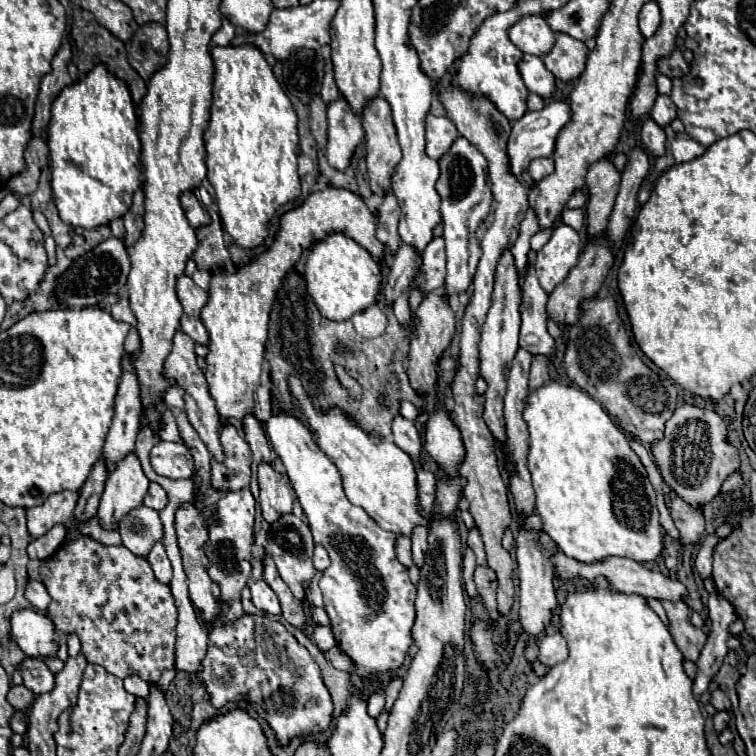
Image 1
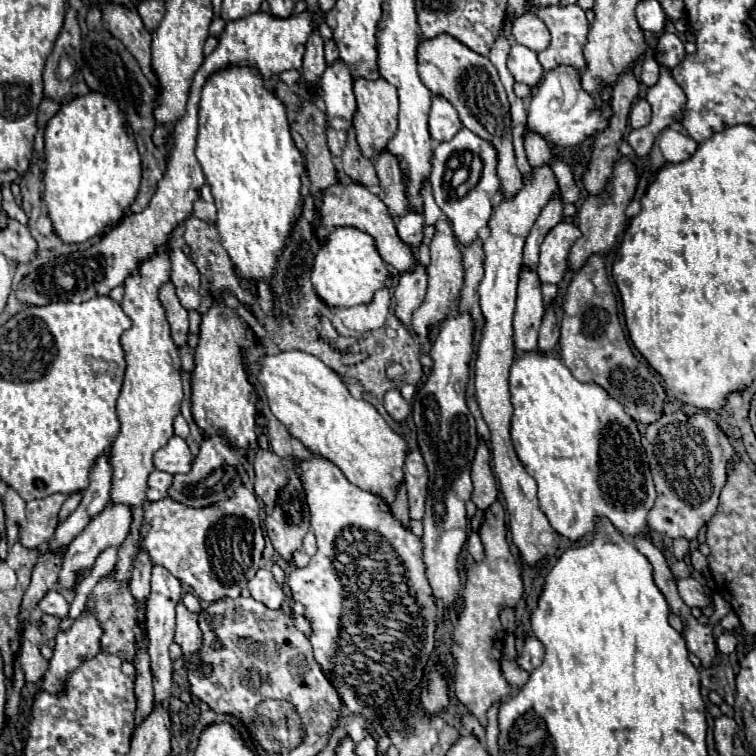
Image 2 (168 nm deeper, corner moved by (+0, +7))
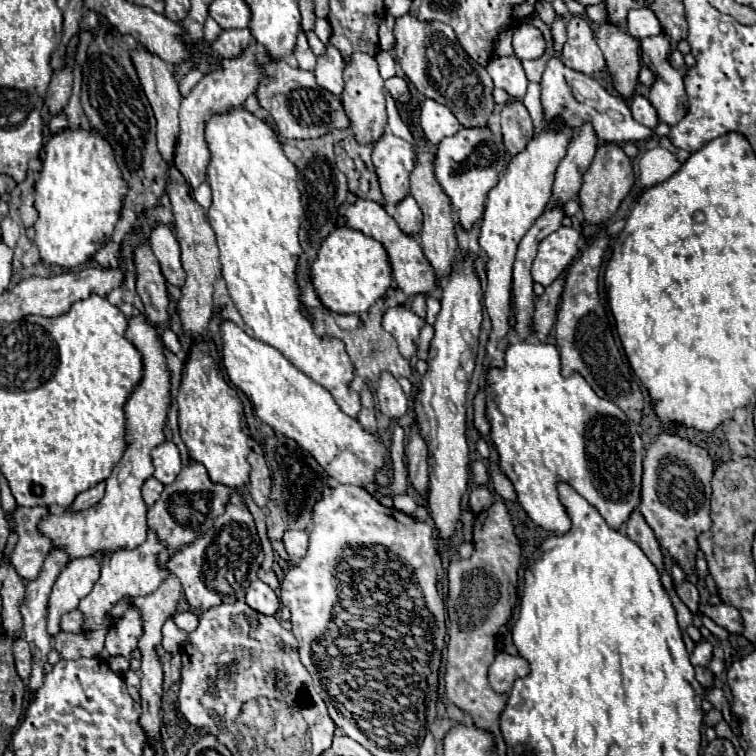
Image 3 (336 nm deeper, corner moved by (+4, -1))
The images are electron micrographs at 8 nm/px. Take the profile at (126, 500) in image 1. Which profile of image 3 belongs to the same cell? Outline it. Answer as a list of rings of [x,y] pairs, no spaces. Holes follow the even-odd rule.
[[[102,556],[76,558],[60,572],[52,586],[48,602],[48,634],[54,638],[60,632],[60,616],[78,608],[78,602],[90,594],[100,578]]]

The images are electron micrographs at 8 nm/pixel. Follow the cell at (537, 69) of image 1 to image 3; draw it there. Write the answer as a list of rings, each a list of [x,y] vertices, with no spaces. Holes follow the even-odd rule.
[[[516,56],[494,58],[488,62],[486,70],[488,70],[496,88],[506,90],[510,94],[510,98],[520,98],[520,100],[524,98],[528,80],[526,80],[524,68]]]

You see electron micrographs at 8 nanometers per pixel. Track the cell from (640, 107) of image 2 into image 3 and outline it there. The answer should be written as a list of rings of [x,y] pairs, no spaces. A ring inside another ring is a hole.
[[[632,96],[630,98],[630,110],[632,110],[632,116],[636,122],[640,122],[642,126],[648,126],[650,130],[656,128],[658,124],[658,114],[656,114],[656,108],[650,104],[650,100],[646,96]]]

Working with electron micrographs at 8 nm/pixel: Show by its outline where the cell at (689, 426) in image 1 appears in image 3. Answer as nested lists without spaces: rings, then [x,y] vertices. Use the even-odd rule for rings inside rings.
[[[660,434],[644,456],[642,494],[638,510],[654,530],[658,544],[672,556],[686,574],[696,570],[698,534],[712,526],[710,520],[710,480],[714,464],[708,452],[696,444],[690,444],[674,434]]]

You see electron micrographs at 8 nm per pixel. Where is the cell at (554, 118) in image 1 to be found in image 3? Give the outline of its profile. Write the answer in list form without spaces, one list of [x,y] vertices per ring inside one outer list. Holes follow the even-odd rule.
[[[556,18],[550,24],[550,30],[552,30],[552,56],[548,58],[546,70],[544,70],[542,80],[540,80],[544,118],[552,120],[552,118],[560,116],[574,130],[578,130],[582,126],[582,122],[590,122],[594,126],[600,142],[618,142],[618,144],[622,144],[622,142],[648,140],[652,136],[652,130],[646,128],[646,126],[640,126],[632,118],[632,112],[628,110],[628,104],[622,98],[612,96],[610,92],[606,92],[594,78],[564,66],[564,62],[560,60],[560,54],[562,54],[564,42],[566,42],[566,24],[560,18]]]

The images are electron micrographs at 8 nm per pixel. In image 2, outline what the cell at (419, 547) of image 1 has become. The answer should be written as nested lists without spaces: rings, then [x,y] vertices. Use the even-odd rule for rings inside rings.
[[[412,450],[406,456],[404,462],[404,482],[408,492],[408,506],[410,506],[410,518],[422,520],[424,518],[424,502],[426,502],[426,490],[428,490],[428,470],[424,464],[424,458],[420,450]]]

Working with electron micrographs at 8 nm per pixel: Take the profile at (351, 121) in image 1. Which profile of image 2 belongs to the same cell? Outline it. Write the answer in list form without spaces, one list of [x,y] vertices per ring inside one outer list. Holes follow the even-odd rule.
[[[342,60],[330,64],[322,76],[322,94],[324,94],[324,104],[326,104],[326,118],[332,120],[332,118],[344,118],[348,122],[352,122],[352,114],[356,114],[356,98],[352,94],[352,76],[350,76],[350,70],[346,68],[346,64]]]

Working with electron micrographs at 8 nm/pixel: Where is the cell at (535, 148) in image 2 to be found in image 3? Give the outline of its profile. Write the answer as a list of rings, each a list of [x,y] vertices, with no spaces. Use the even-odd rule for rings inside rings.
[[[512,100],[508,102],[502,112],[502,134],[504,134],[504,144],[508,148],[508,152],[514,156],[520,150],[524,150],[524,146],[528,144],[528,140],[534,134],[534,126],[532,126],[532,118],[526,110],[526,106],[520,100]]]

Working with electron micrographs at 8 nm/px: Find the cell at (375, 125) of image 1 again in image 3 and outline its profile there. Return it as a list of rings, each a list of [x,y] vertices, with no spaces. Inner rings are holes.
[[[352,54],[344,68],[344,90],[342,90],[342,104],[346,114],[350,116],[352,130],[356,132],[356,140],[360,144],[376,142],[384,134],[386,126],[386,98],[384,98],[384,80],[378,72],[378,64],[370,54]]]

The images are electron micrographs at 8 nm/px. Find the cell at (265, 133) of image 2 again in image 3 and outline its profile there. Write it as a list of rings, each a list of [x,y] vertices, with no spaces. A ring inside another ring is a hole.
[[[242,106],[224,116],[214,116],[206,124],[206,140],[212,152],[212,160],[208,164],[208,184],[212,188],[212,206],[208,210],[208,222],[216,232],[222,278],[226,280],[234,306],[238,308],[244,324],[252,330],[254,338],[282,352],[300,372],[304,372],[316,384],[324,386],[334,396],[336,404],[344,414],[358,420],[362,404],[360,396],[350,392],[350,382],[354,380],[354,364],[344,348],[344,342],[340,338],[318,336],[310,320],[302,314],[300,288],[296,282],[296,264],[302,254],[298,230],[304,216],[304,208],[300,202],[296,166],[284,156],[282,146],[274,138],[272,128],[264,120],[258,120],[254,114],[246,112]]]

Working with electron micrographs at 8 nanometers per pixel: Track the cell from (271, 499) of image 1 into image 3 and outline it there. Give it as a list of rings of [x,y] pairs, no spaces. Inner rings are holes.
[[[250,452],[248,464],[252,466],[252,470],[250,470],[250,494],[252,494],[254,502],[256,502],[260,508],[264,508],[266,502],[268,502],[270,482],[272,482],[270,468],[268,468],[264,456],[258,454],[258,452]]]

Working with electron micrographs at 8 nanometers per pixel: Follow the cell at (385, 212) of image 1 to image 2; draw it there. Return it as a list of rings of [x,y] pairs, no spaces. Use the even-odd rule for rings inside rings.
[[[384,150],[376,160],[376,172],[380,180],[380,200],[388,206],[392,218],[400,218],[400,214],[404,214],[404,210],[408,208],[408,200],[404,194],[398,160],[388,150]]]

